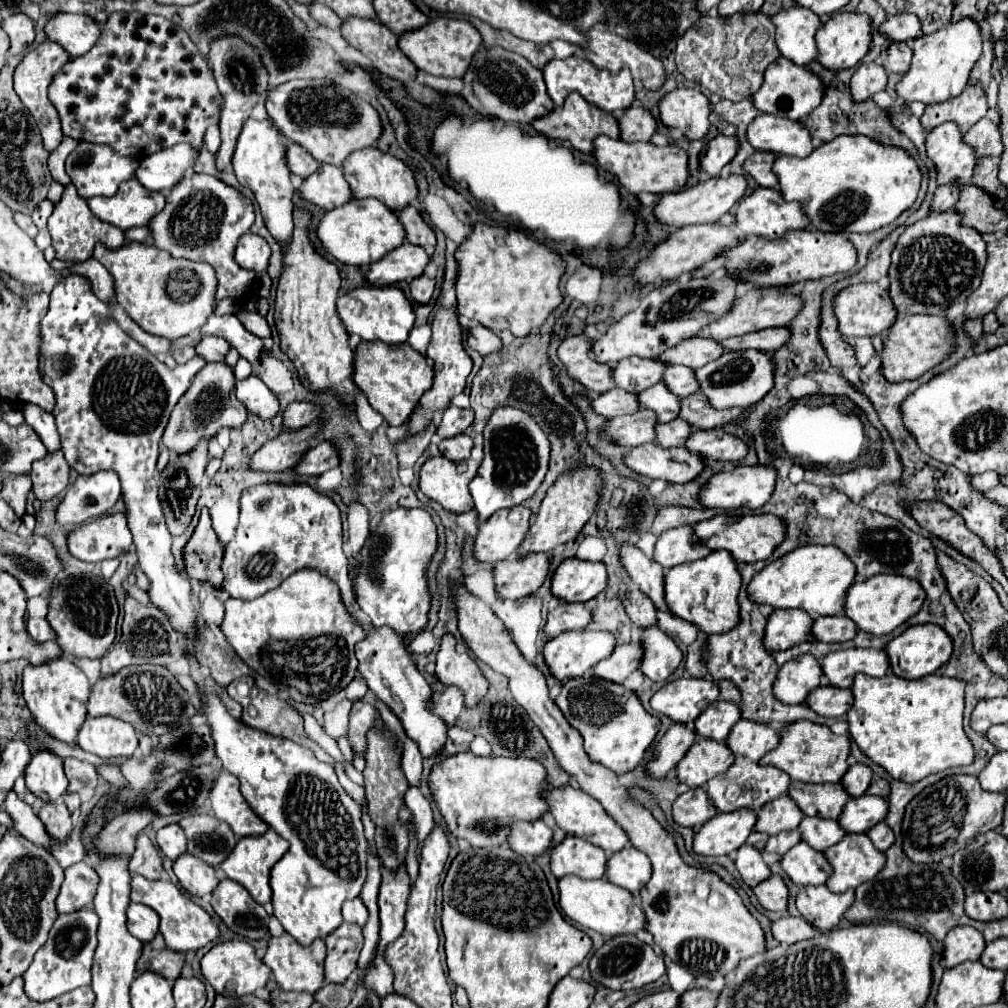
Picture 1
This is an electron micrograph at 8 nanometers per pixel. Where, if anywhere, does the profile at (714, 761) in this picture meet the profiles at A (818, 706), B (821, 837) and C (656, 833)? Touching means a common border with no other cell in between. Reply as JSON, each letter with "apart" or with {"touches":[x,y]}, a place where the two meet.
{"A":"apart","B":"apart","C":"apart"}

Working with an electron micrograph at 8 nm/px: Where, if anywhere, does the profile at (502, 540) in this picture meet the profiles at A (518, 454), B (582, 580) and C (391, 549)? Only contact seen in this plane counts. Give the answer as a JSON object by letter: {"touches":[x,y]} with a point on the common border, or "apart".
{"A":{"touches":[500,509]},"B":"apart","C":"apart"}

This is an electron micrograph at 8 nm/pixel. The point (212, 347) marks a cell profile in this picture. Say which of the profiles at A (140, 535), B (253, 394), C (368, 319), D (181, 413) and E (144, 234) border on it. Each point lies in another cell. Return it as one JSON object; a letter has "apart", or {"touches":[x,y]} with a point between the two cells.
{"A":{"touches":[202,356]},"B":"apart","C":"apart","D":{"touches":[214,361]},"E":"apart"}

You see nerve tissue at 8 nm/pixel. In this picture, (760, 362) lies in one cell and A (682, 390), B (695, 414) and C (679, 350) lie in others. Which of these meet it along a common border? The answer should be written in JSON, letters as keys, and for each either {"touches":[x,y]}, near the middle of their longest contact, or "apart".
{"A":{"touches":[696,380]},"B":{"touches":[708,401]},"C":{"touches":[711,361]}}

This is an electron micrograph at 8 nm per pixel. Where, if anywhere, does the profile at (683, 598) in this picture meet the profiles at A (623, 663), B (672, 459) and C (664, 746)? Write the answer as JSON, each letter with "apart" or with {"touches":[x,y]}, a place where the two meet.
{"A":"apart","B":"apart","C":"apart"}

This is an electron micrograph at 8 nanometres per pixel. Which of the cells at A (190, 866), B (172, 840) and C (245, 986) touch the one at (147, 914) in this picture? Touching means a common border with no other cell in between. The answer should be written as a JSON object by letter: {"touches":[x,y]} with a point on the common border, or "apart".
{"A":"apart","B":"apart","C":"apart"}

